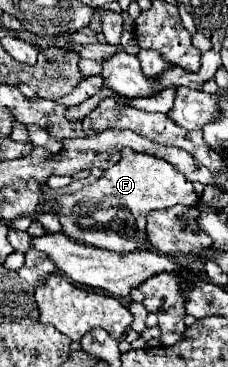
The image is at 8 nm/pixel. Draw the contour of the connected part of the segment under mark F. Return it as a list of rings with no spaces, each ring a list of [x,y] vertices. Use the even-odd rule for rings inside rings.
[[[122,149],[120,161],[106,169],[100,179],[84,185],[72,195],[56,197],[56,213],[62,223],[62,233],[92,247],[110,249],[116,253],[130,253],[144,249],[146,245],[146,215],[154,209],[166,209],[172,205],[194,207],[200,203],[192,183],[174,169],[174,165],[154,155]]]

